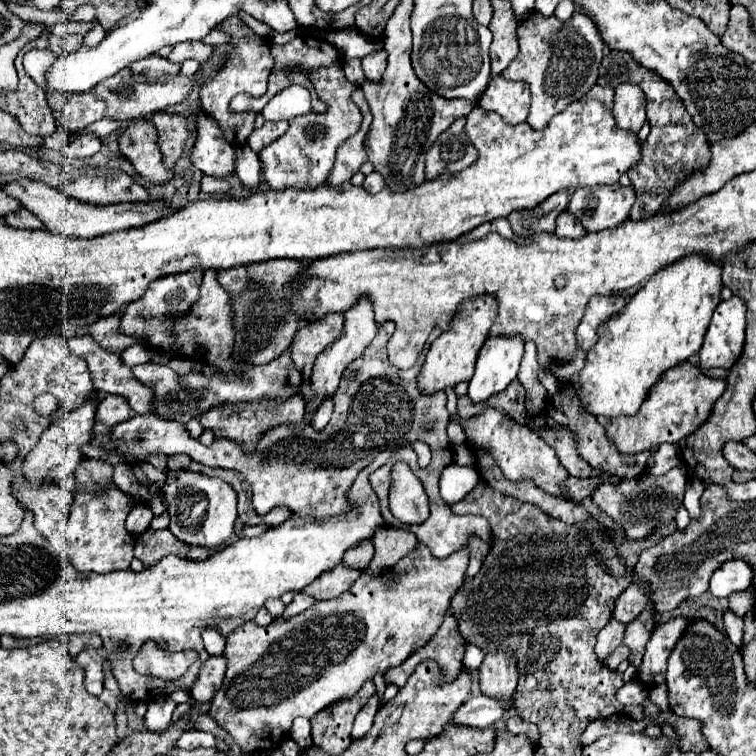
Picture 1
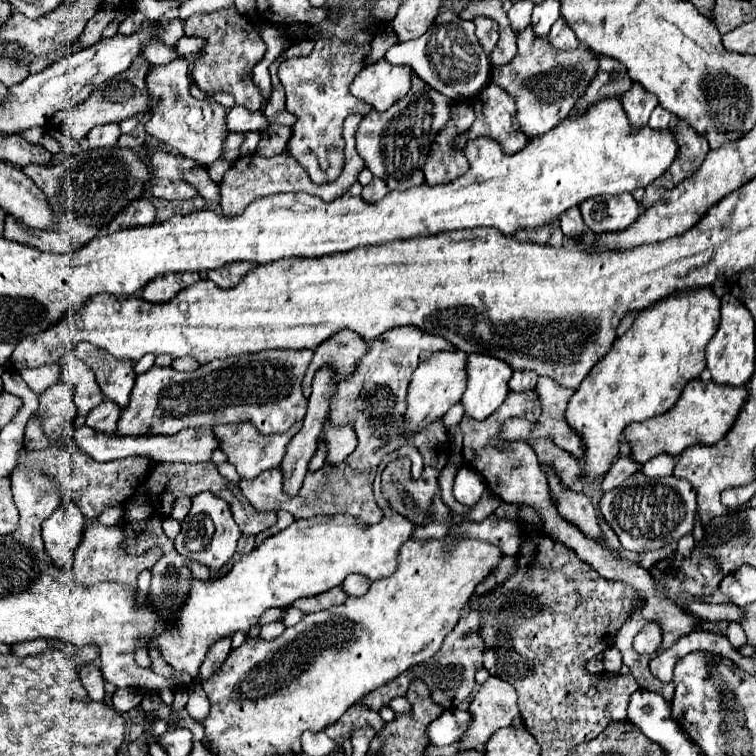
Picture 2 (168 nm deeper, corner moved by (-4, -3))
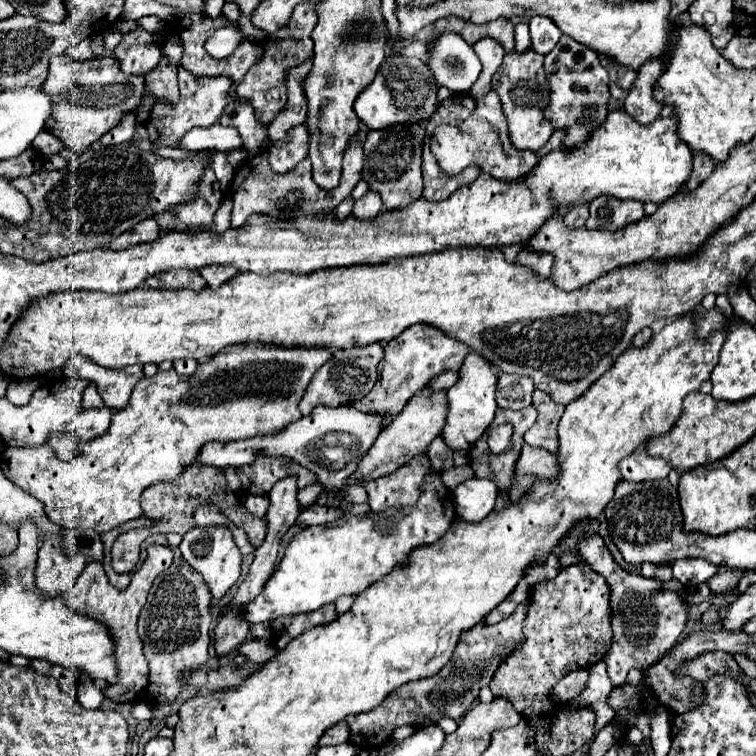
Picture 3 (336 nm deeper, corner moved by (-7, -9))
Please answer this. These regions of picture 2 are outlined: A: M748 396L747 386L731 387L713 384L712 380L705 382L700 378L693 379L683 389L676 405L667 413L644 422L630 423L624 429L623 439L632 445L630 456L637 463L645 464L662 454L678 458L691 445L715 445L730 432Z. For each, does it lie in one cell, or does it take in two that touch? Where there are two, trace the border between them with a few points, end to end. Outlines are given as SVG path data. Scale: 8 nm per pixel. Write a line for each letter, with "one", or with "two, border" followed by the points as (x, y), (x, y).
A: one

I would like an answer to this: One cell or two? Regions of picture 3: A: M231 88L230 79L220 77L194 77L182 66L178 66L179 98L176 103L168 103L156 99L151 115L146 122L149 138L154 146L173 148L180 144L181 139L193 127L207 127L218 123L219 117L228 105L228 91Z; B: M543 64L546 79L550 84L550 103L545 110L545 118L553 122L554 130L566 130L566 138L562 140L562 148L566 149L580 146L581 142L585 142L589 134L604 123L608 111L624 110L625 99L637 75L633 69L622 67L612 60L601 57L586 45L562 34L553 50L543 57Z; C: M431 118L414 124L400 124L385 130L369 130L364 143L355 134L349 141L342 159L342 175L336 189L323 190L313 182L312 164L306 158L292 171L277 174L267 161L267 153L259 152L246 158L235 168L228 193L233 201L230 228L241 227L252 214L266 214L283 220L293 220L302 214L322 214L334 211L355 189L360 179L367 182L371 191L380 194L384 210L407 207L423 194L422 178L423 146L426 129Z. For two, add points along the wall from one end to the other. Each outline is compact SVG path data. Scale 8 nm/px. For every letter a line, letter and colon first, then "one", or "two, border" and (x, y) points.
A: one
B: two, border (601, 57), (600, 62), (608, 74), (608, 110)
C: two, border (364, 143), (362, 145), (362, 177)

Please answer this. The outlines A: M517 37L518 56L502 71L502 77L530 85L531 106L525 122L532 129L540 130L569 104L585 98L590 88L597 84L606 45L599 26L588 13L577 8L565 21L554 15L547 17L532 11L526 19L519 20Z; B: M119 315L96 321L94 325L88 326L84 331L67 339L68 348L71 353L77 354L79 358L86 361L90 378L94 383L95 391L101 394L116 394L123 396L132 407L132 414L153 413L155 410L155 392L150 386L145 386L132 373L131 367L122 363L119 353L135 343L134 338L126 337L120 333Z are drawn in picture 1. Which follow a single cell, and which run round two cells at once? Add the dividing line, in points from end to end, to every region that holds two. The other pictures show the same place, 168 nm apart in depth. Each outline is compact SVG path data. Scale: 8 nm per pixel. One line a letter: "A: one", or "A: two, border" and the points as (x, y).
A: one
B: two, border (80, 333), (88, 333), (105, 349), (117, 354)

